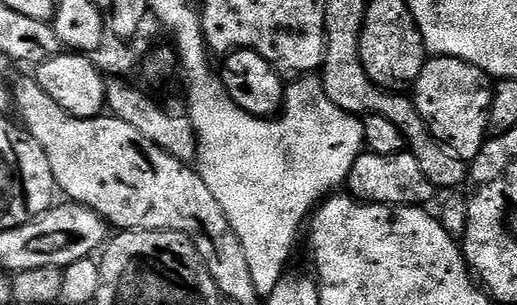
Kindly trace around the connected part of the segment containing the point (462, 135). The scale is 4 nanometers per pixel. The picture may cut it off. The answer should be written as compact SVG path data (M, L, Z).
M432 56L424 61L422 74L418 74L414 85L416 109L438 142L442 142L455 156L471 162L484 148L490 132L488 107L493 87L493 81L478 70L478 66L449 56Z

